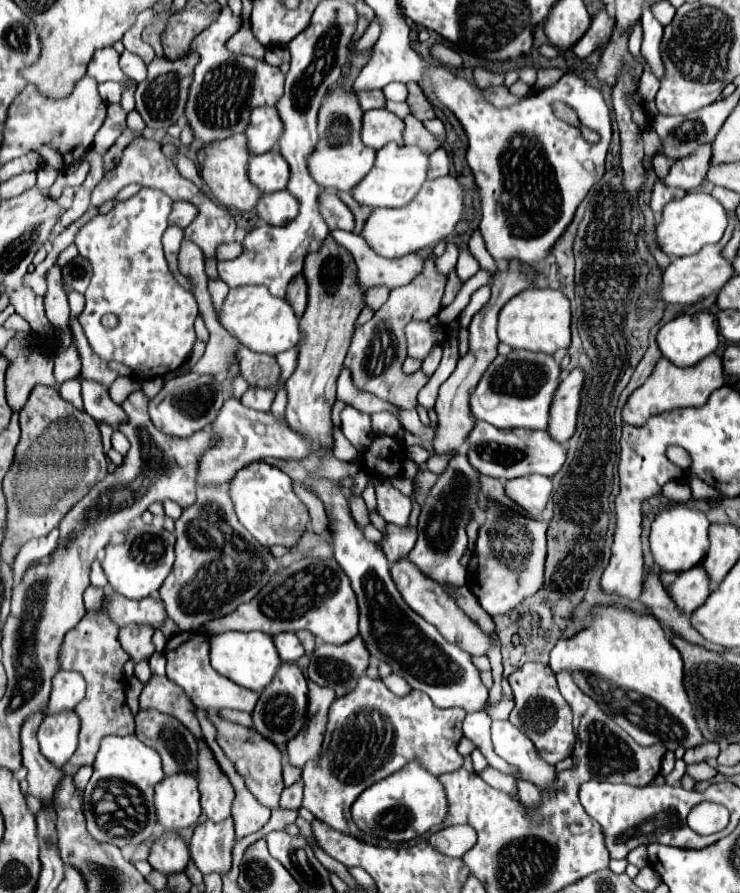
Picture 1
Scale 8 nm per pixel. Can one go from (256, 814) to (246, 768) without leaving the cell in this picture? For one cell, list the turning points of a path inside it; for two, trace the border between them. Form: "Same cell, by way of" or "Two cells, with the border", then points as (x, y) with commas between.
Two cells, with the border (222, 749), (226, 757), (234, 764), (236, 773), (242, 777), (250, 793), (264, 807), (268, 807), (271, 810)

